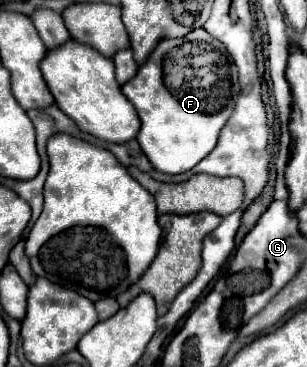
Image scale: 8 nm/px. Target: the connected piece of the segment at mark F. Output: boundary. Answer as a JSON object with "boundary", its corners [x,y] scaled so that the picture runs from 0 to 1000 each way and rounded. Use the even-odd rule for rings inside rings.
{"boundary":[[[664,76],[625,82],[599,104],[521,109],[443,207],[397,234],[463,332],[456,376],[443,371],[443,381],[521,469],[586,474],[632,458],[691,414],[723,343],[762,305],[769,256],[782,251],[769,180],[743,147],[691,125],[723,120]],[[547,147],[560,147],[560,180],[541,180]]]}

